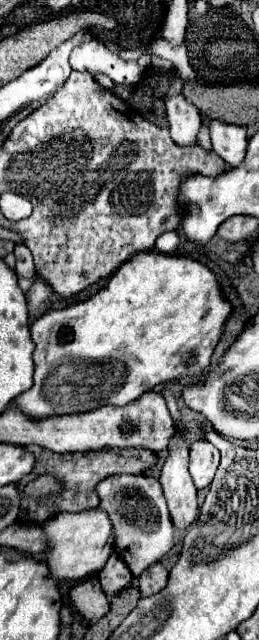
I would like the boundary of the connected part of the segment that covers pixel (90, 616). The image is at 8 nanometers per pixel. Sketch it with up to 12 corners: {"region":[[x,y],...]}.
{"region":[[95,576],[71,590],[71,602],[91,622],[109,612]]}

